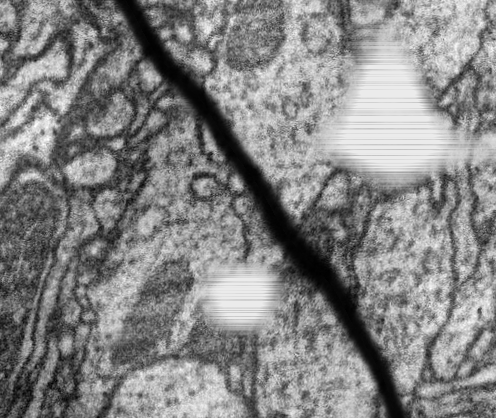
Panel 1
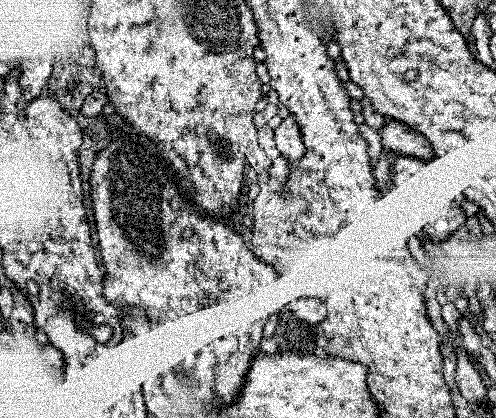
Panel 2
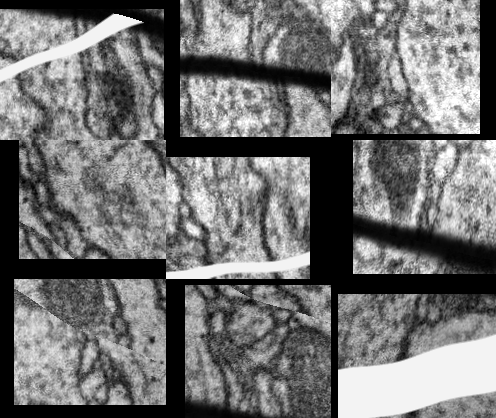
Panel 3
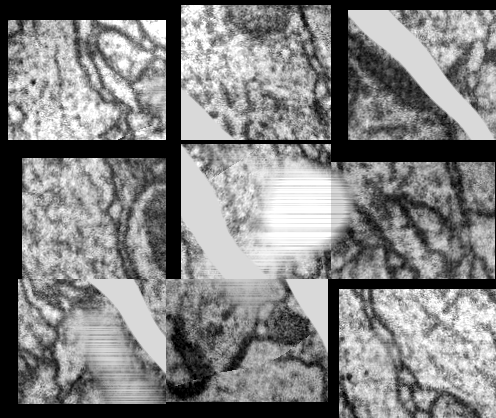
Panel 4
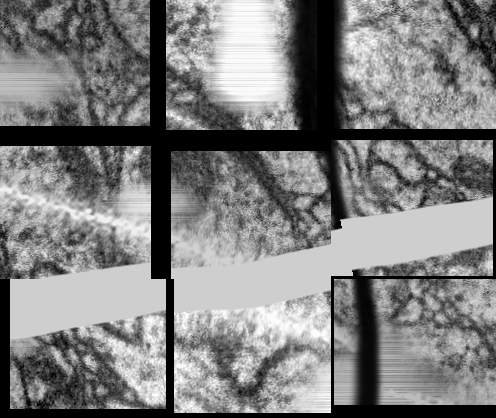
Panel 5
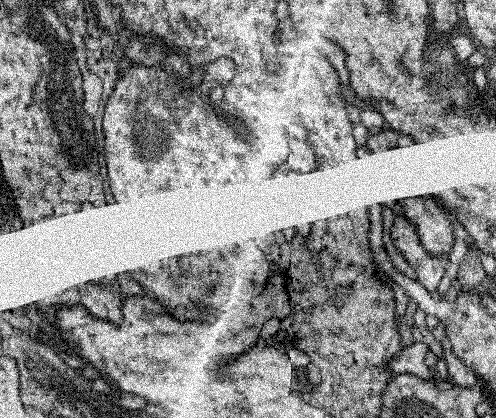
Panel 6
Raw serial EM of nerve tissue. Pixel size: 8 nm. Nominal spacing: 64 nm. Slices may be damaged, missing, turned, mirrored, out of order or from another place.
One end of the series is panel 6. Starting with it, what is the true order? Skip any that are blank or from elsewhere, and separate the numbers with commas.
6, 5, 4, 2, 3, 1

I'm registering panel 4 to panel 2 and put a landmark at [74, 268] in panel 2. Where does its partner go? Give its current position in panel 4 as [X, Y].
[429, 189]

